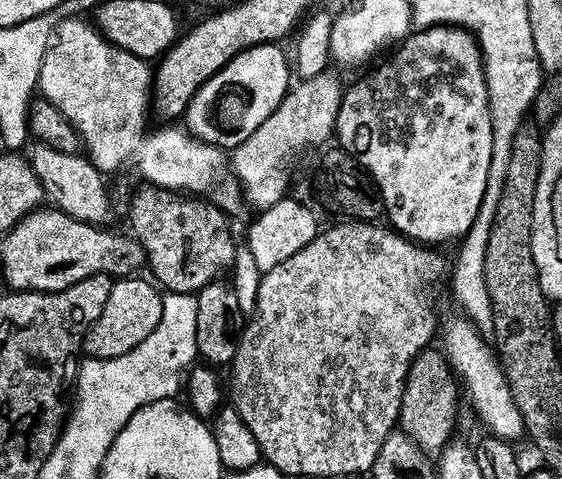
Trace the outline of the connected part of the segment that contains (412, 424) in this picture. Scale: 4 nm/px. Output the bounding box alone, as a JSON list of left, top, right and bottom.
[399,348,461,456]

